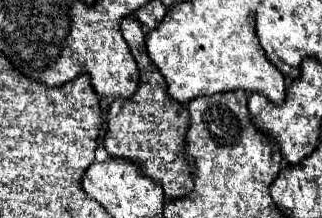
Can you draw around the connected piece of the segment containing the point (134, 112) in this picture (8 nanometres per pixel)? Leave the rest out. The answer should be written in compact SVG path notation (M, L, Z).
M127 16L121 22L121 34L133 58L137 60L141 82L139 90L131 100L115 100L111 104L107 112L107 134L103 138L103 146L109 156L137 164L147 178L161 184L167 200L183 198L193 190L191 170L183 154L183 138L189 128L187 106L179 106L177 102L171 102L171 98L167 98L165 78L159 68L151 62L145 50L145 32L133 16Z

